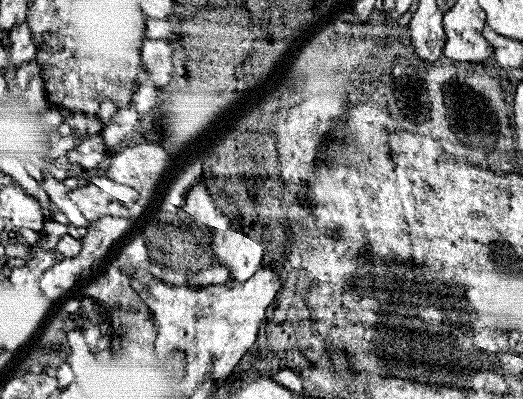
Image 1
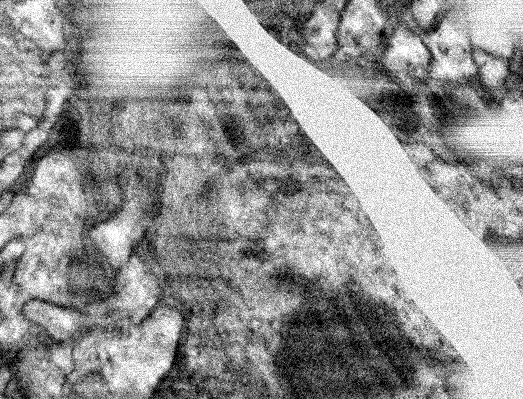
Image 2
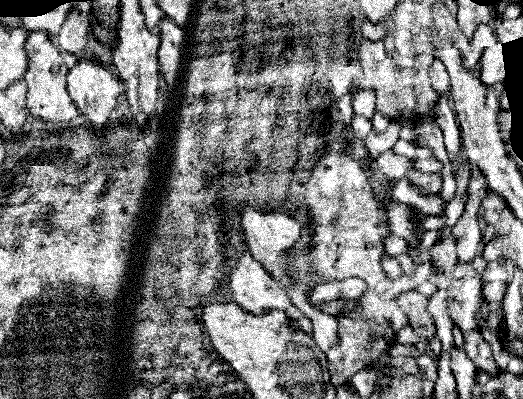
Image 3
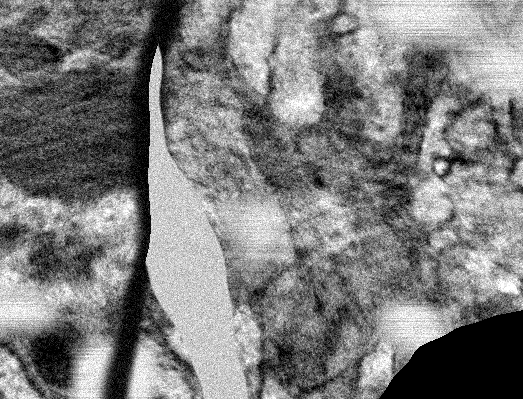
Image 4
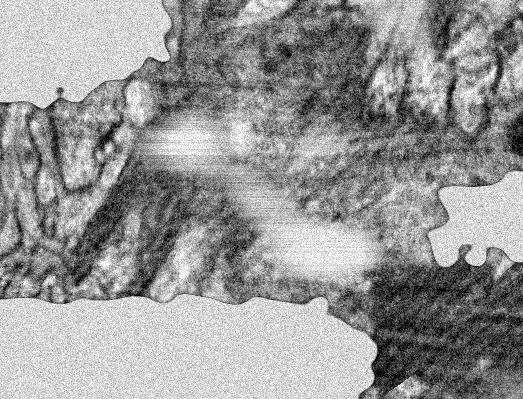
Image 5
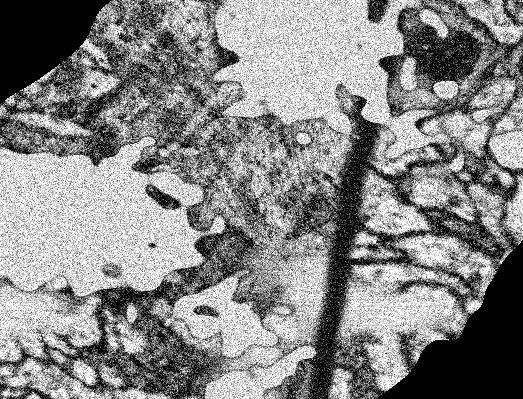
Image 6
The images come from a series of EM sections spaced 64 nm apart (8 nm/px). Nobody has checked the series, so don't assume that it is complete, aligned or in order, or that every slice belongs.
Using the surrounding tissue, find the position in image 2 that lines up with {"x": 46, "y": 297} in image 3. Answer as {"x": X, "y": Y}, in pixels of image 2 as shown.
{"x": 372, "y": 299}

